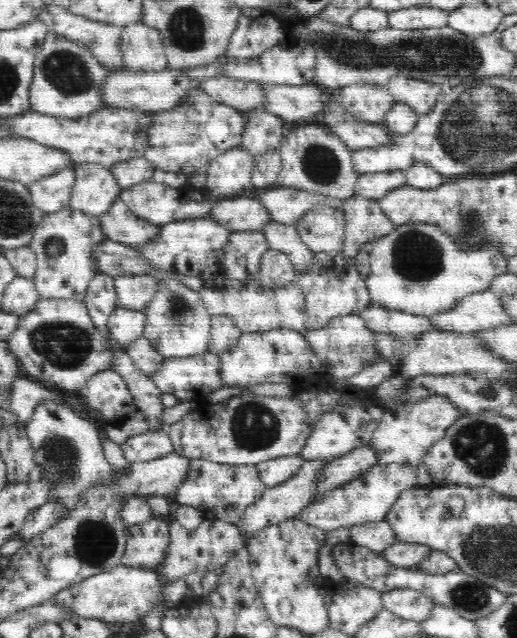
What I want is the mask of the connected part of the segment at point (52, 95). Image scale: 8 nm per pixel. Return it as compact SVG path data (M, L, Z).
M50 31L35 58L34 78L29 94L31 110L70 119L99 111L103 108L101 86L111 74L91 54L89 48Z

